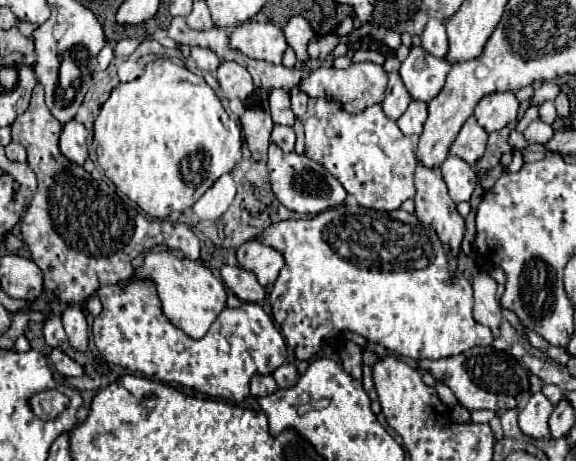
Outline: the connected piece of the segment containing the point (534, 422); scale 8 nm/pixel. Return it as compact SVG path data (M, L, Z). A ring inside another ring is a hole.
M543 393L531 395L527 405L519 413L519 429L523 431L523 435L533 439L547 439L549 437L547 419L551 411L553 411L553 405Z

